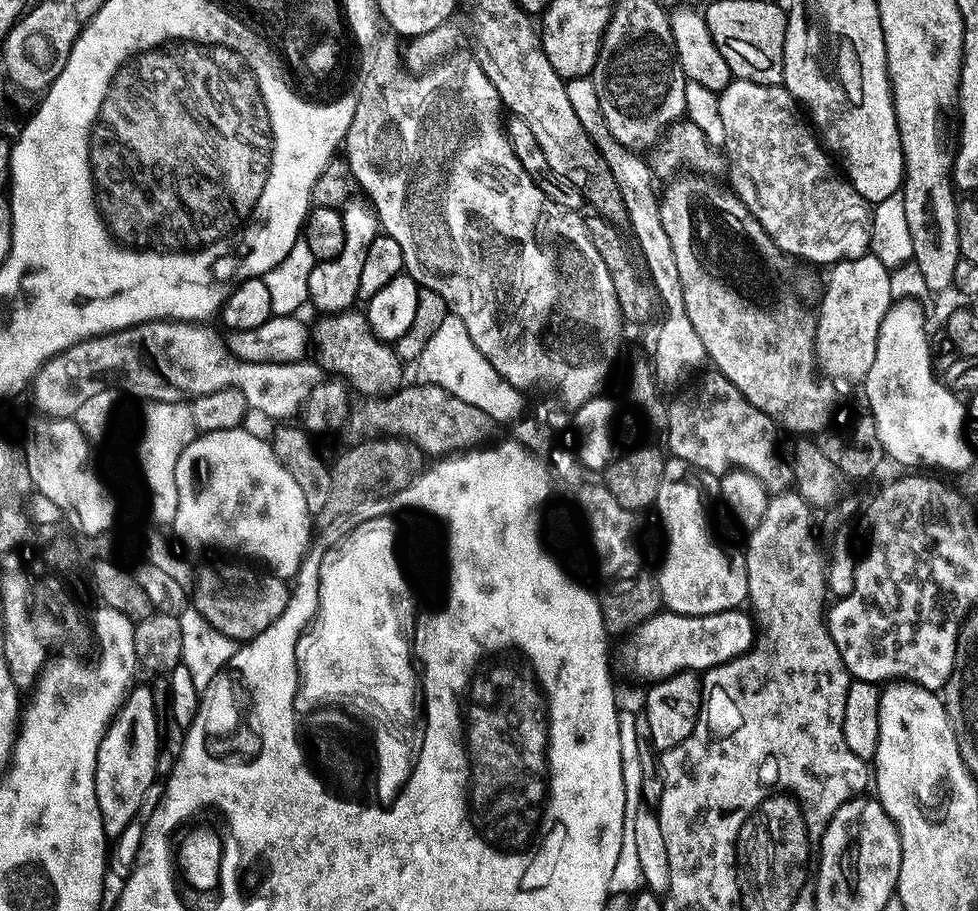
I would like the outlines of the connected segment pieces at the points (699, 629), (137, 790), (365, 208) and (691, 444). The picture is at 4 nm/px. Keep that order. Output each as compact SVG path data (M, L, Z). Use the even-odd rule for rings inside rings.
M660 610L628 632L626 639L628 641L620 648L625 666L637 676L637 681L655 682L679 672L700 674L738 658L754 643L754 620L744 610L705 616L683 616L677 612Z
M133 687L98 746L96 797L98 810L102 814L105 836L109 838L120 836L122 830L126 830L126 826L130 826L130 822L136 819L138 806L142 806L146 790L150 790L150 786L158 780L155 768L158 752L159 736L154 694L151 687Z
M367 203L343 205L344 245L333 260L321 260L313 263L309 270L308 299L311 306L320 314L347 312L358 300L358 281L362 279L362 266L366 262L366 250L370 250L370 242L381 231L380 220L375 211Z
M715 370L708 371L693 388L685 387L685 392L668 404L668 452L684 459L689 469L709 472L713 478L739 470L744 474L749 472L752 480L760 480L769 493L789 491L794 484L793 465L780 457L780 448L776 445L778 425L771 416L762 414L758 406L750 406L730 378Z

